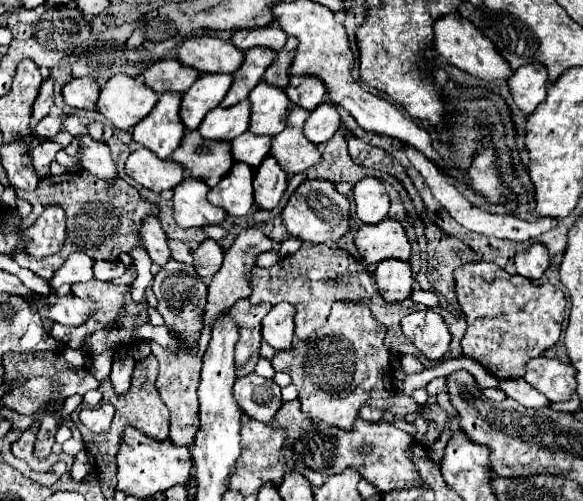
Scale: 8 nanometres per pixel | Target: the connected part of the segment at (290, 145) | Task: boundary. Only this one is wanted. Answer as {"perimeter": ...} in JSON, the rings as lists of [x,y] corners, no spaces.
{"perimeter":[[[290,107],[286,129],[272,139],[272,149],[268,155],[274,157],[288,175],[302,173],[320,161],[318,147],[308,143],[308,139],[304,139],[302,135],[302,127],[308,117],[308,111],[300,107]]]}

